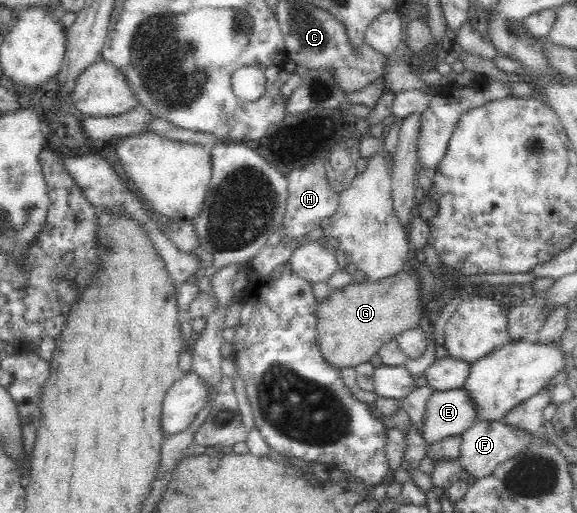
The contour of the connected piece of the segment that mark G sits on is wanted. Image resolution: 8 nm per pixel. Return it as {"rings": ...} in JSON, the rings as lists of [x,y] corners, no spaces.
{"rings":[[[404,267],[395,276],[379,282],[352,281],[341,289],[331,290],[323,302],[318,302],[316,341],[327,364],[338,369],[356,367],[377,355],[384,342],[419,326],[423,308],[419,301],[420,283],[414,273]]]}

